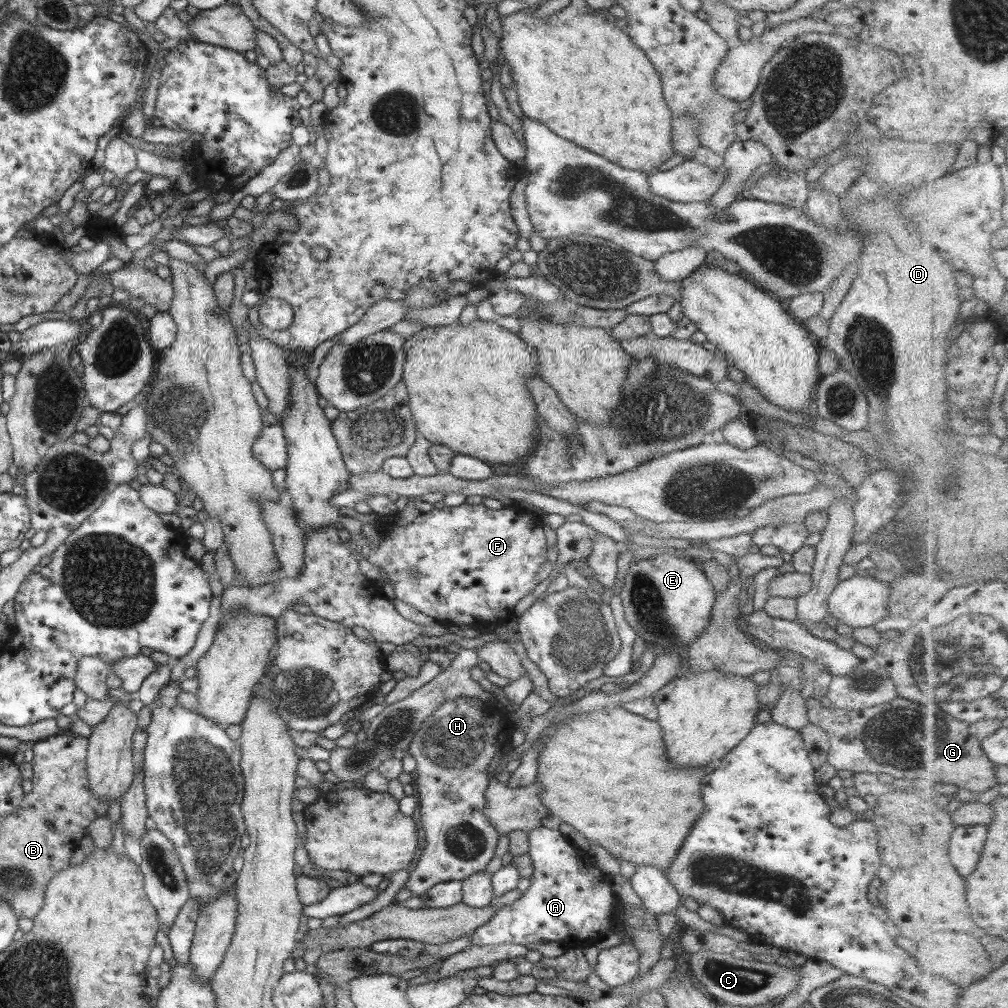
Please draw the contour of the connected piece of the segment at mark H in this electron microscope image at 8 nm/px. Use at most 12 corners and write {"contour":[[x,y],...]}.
{"contour":[[478,696],[438,706],[407,750],[427,841],[419,897],[485,870],[490,771],[516,732]]}

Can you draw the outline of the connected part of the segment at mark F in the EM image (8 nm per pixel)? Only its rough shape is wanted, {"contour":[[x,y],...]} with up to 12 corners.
{"contour":[[462,503],[379,545],[345,535],[442,625],[508,622],[547,561],[522,506]]}

